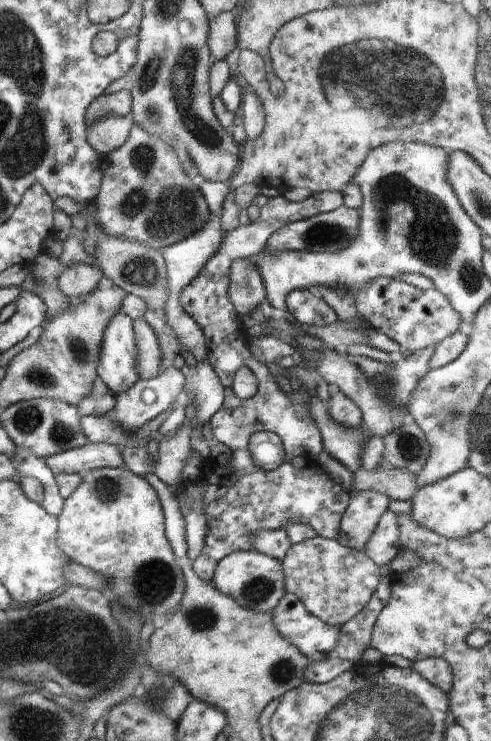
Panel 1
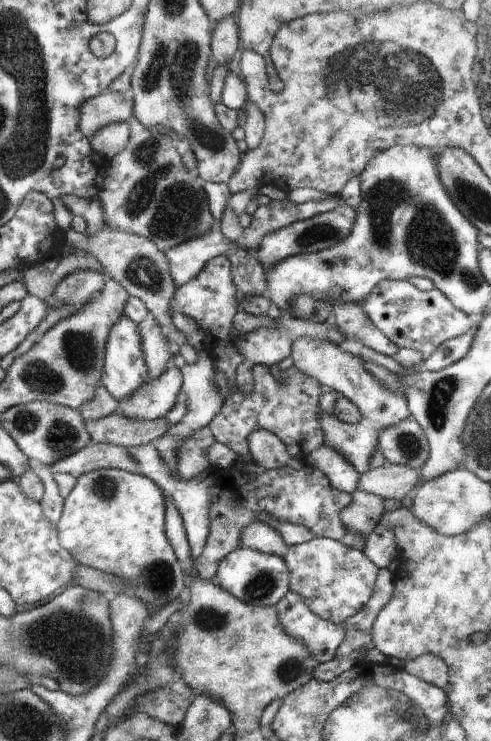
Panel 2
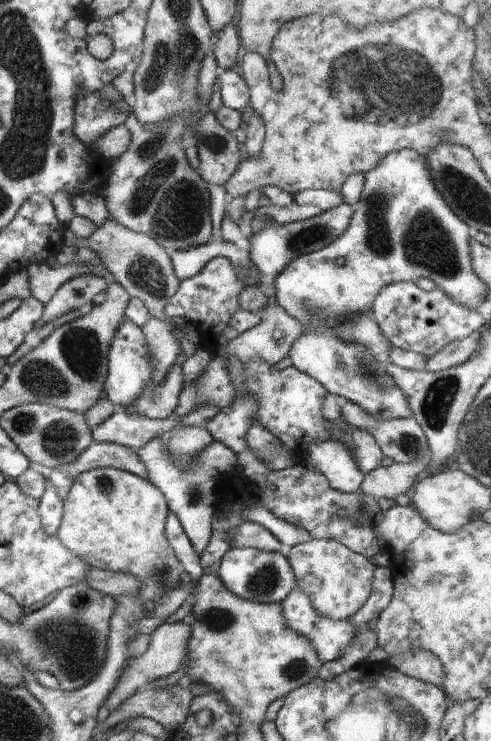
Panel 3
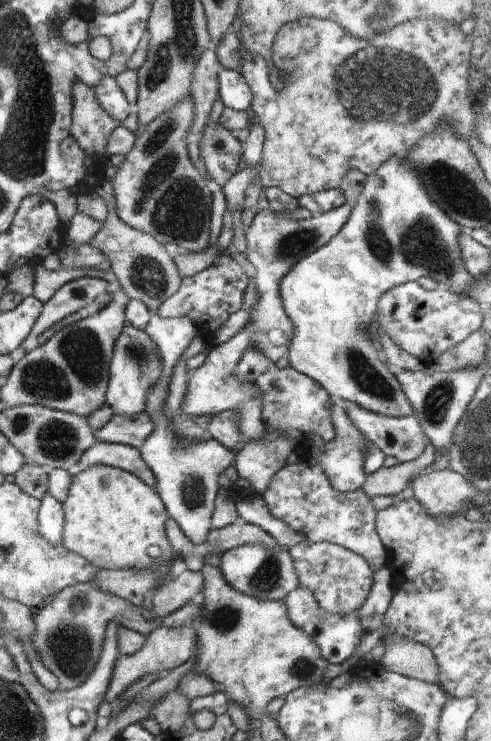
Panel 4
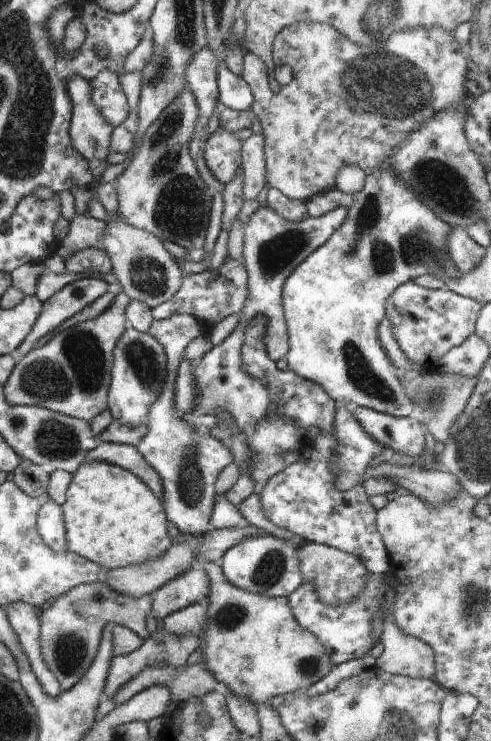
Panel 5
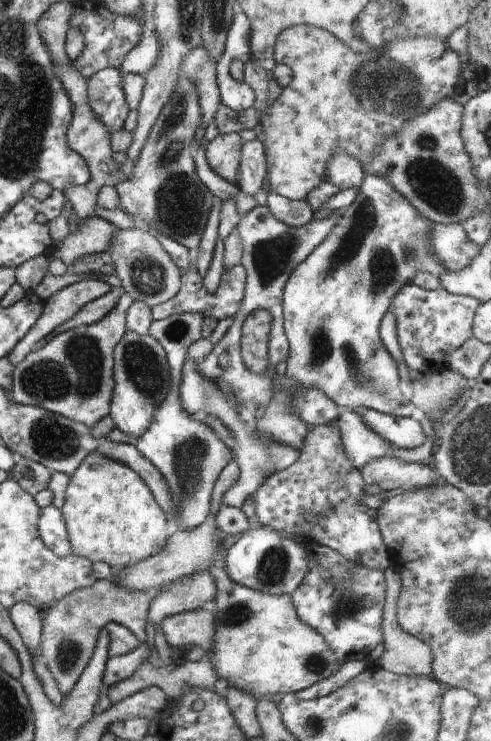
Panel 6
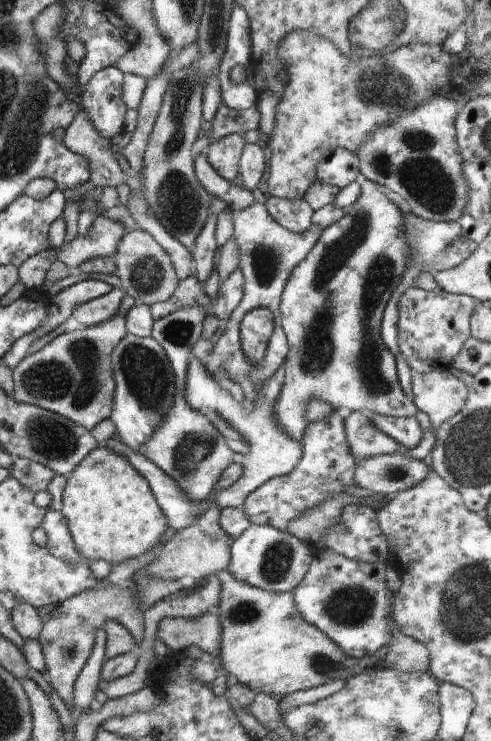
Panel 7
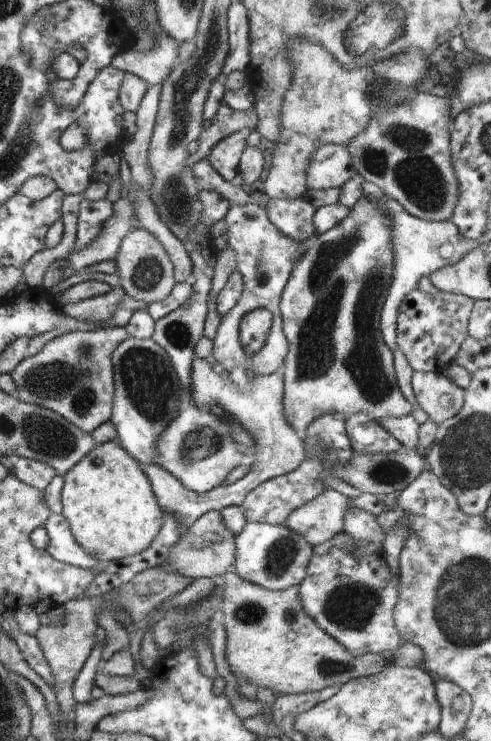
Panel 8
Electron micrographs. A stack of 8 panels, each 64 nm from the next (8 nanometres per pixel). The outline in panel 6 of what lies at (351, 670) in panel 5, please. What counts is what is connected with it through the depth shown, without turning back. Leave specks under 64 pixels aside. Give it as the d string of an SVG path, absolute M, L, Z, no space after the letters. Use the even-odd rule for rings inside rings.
M370 657L359 661L345 661L335 673L332 673L332 676L322 679L303 691L298 691L295 695L302 700L314 700L326 696L337 688L343 687L349 680L373 664L374 661Z

